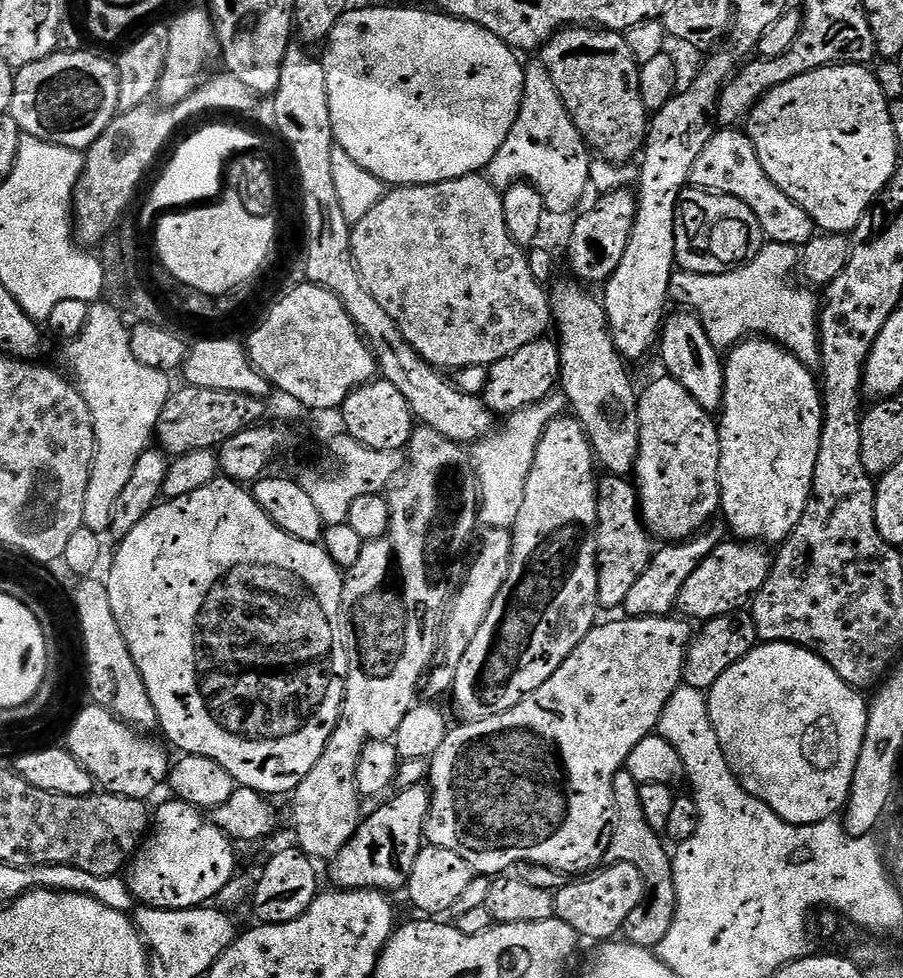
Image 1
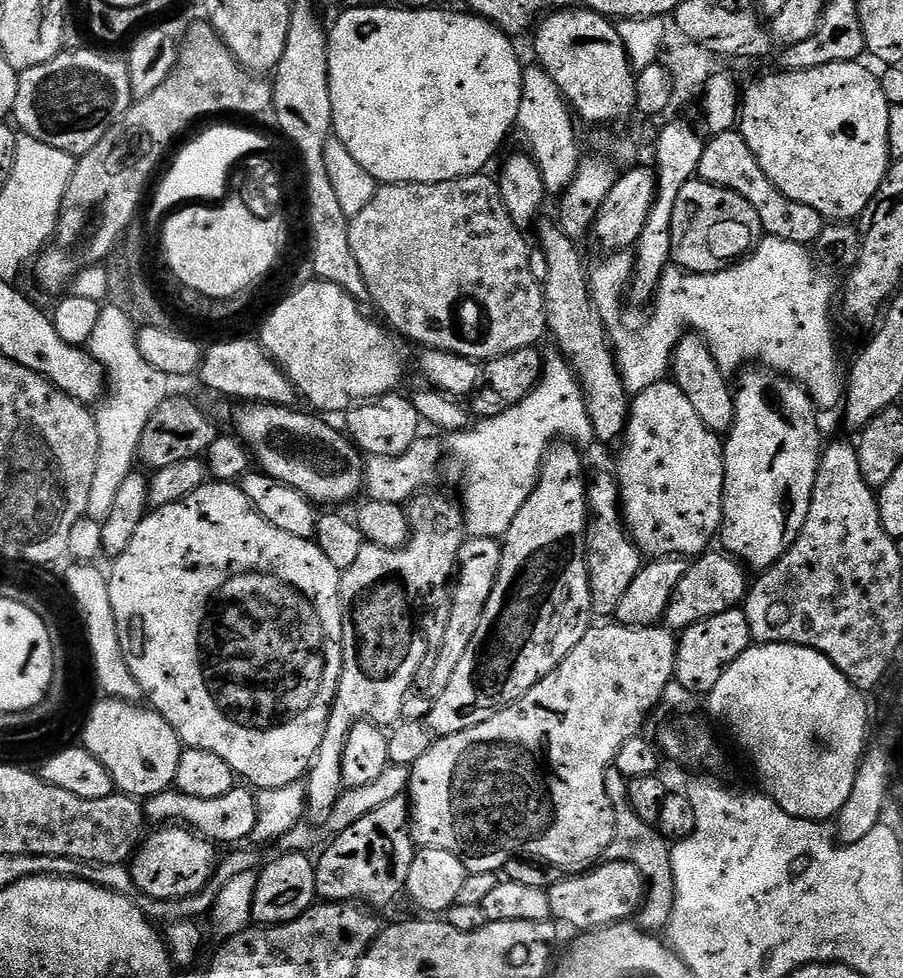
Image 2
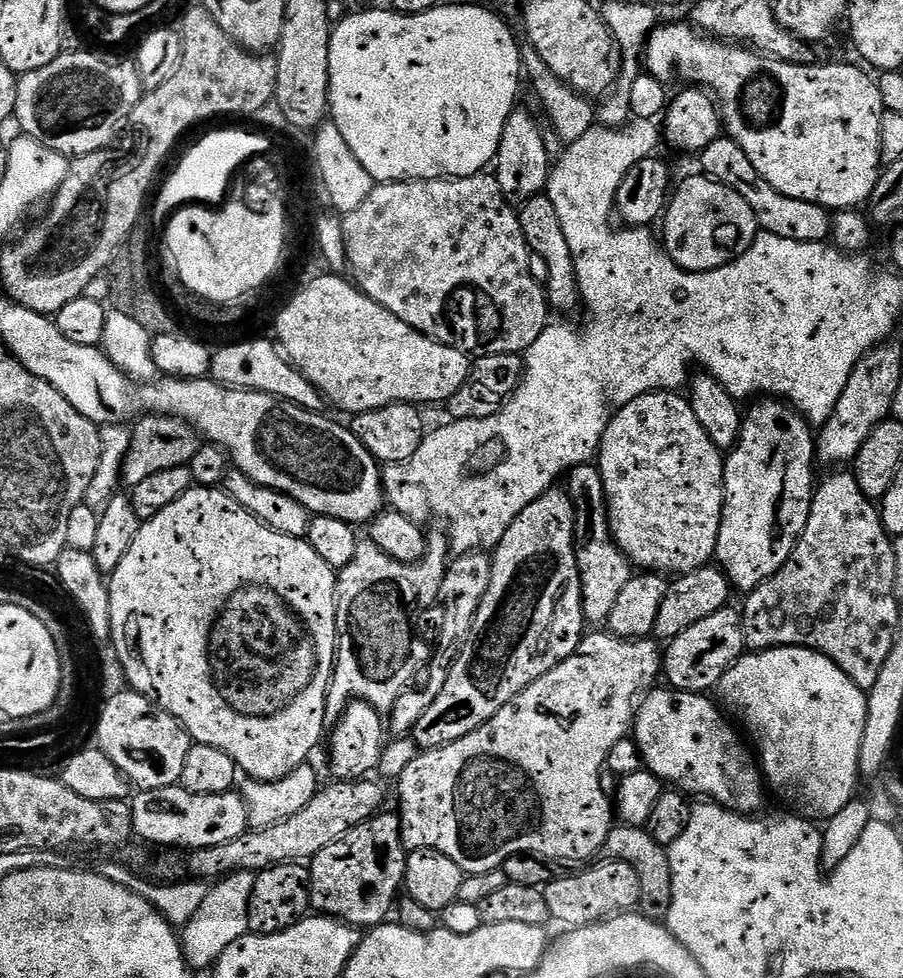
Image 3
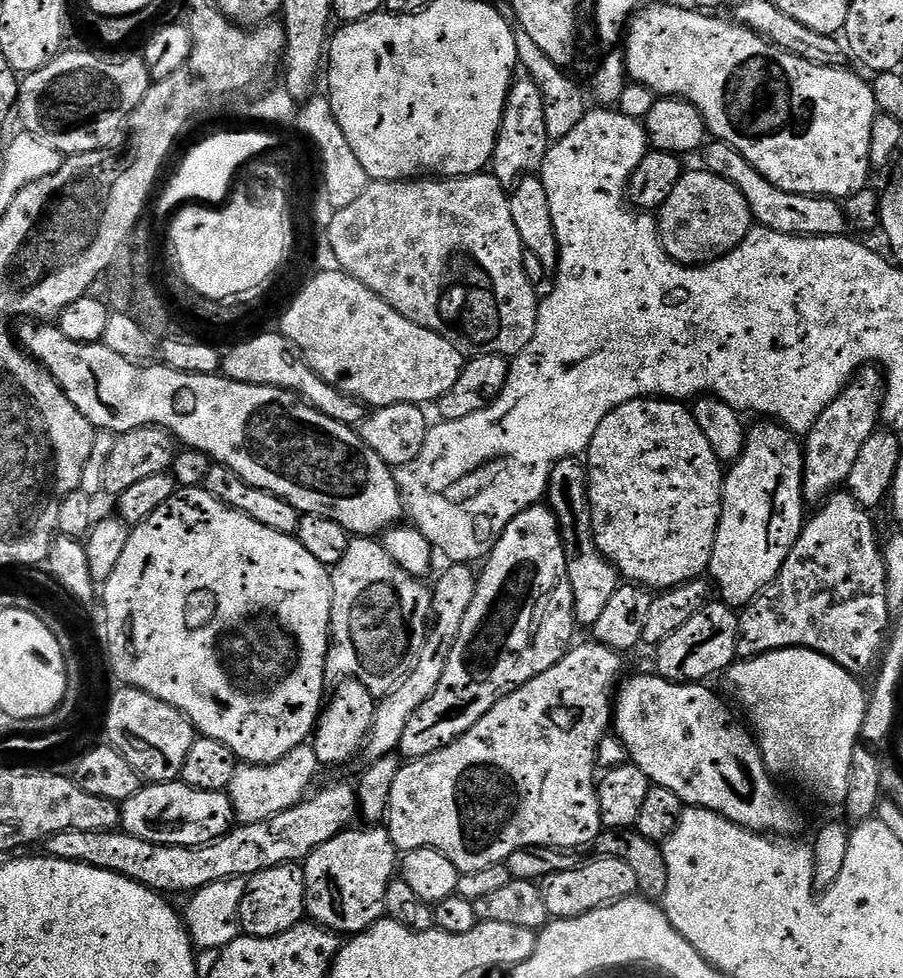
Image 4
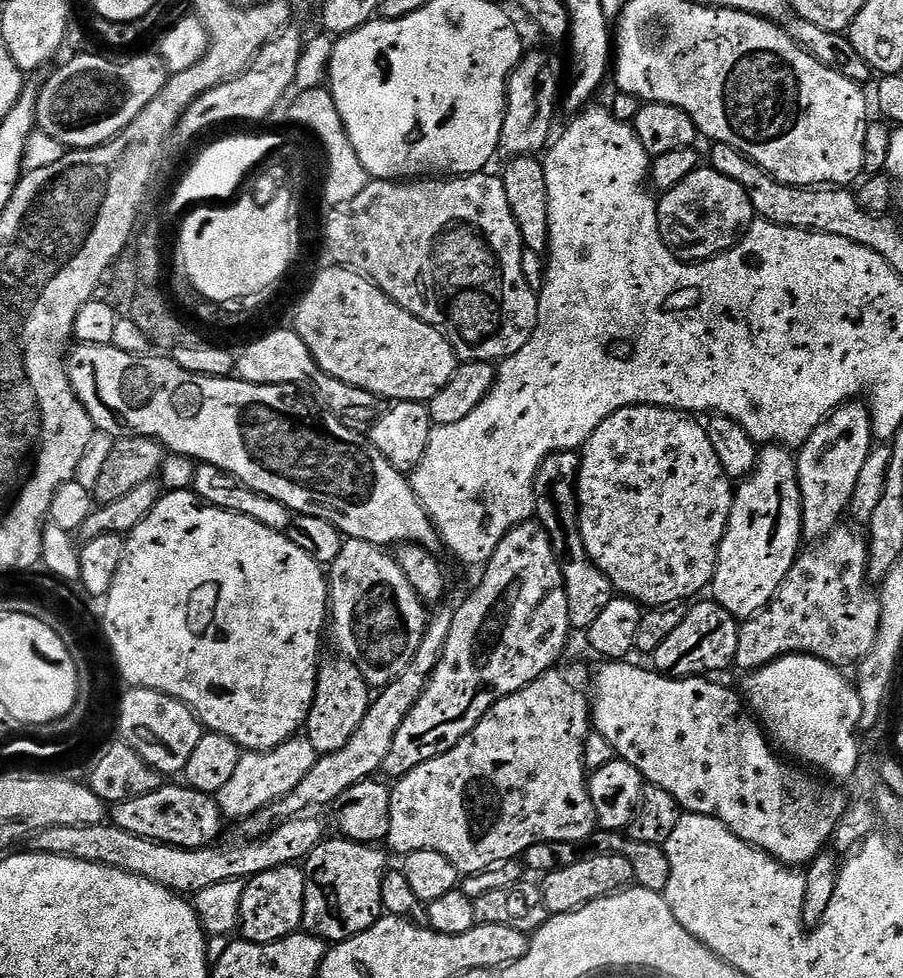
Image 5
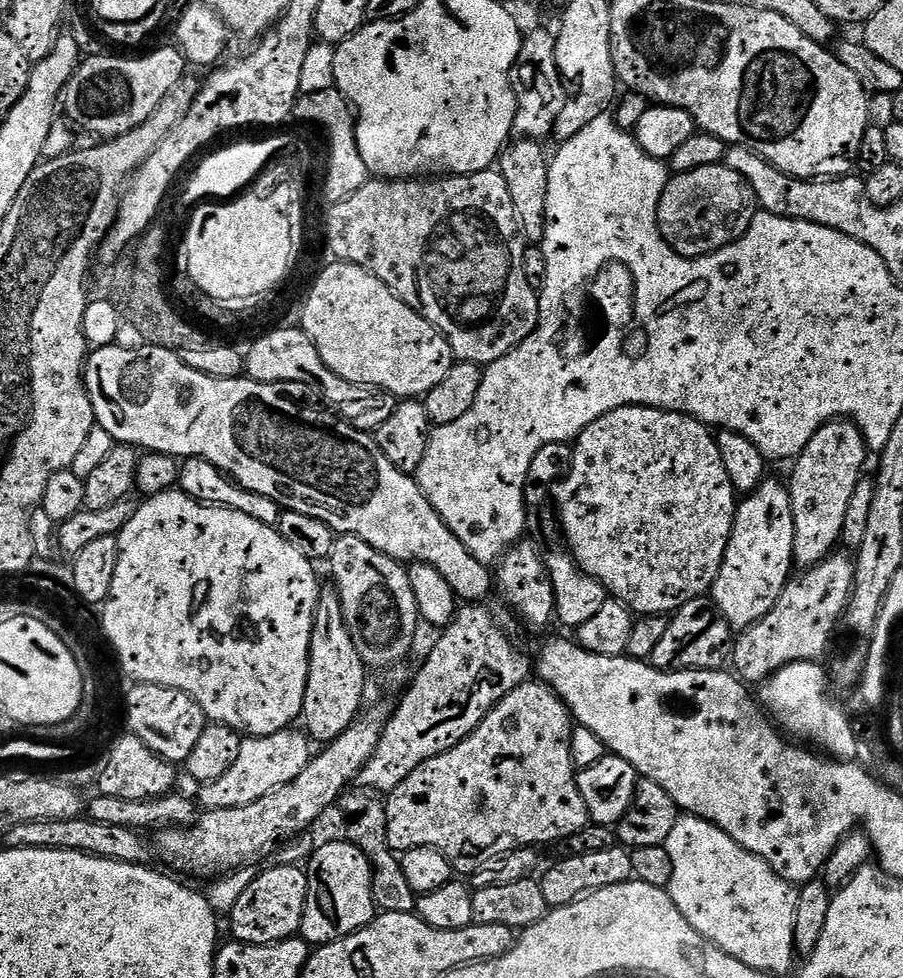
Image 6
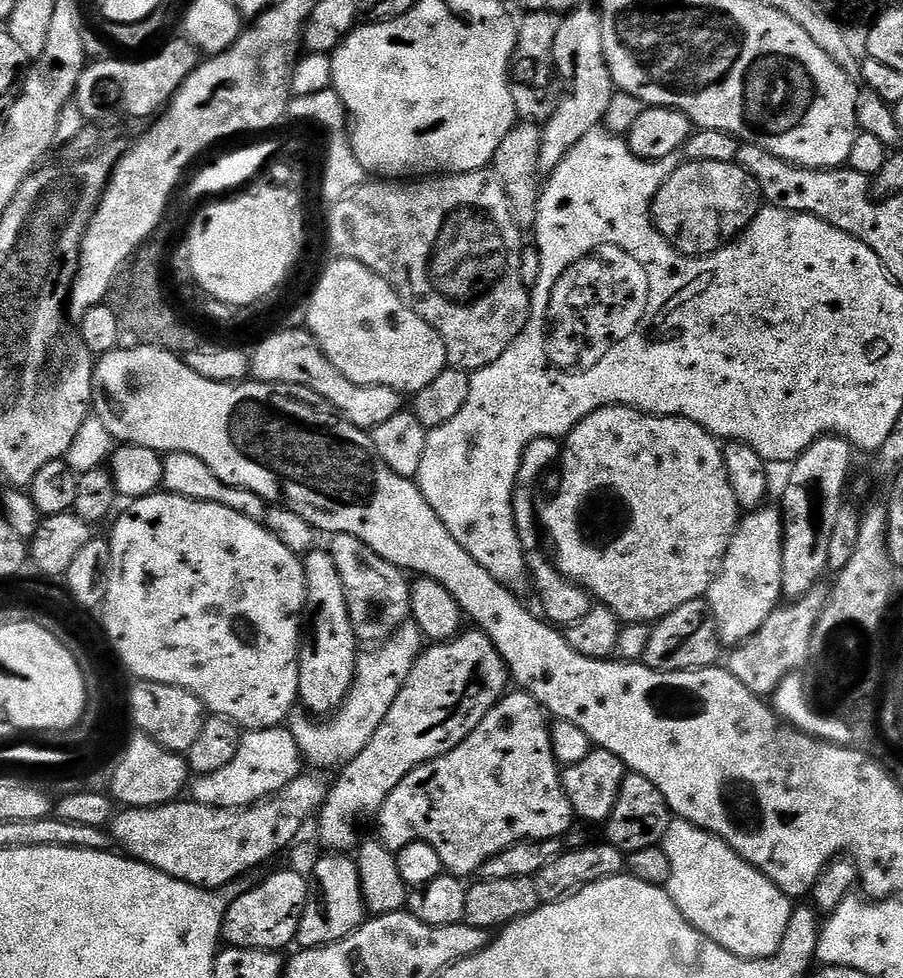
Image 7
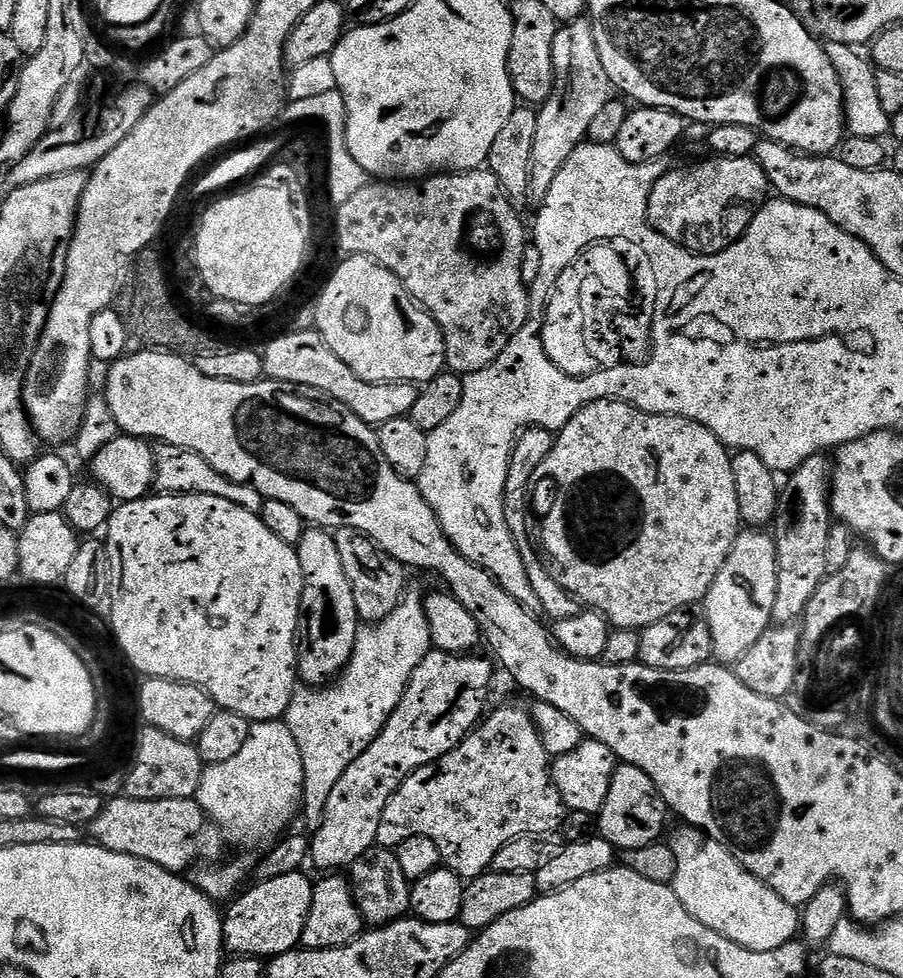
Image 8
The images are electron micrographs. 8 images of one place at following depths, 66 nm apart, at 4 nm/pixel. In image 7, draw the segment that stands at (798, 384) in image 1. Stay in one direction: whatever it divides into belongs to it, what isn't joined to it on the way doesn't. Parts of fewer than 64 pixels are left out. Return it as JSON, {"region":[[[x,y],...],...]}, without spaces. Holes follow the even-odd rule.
{"region":[[[761,506],[749,511],[736,525],[736,533],[732,535],[730,546],[726,550],[726,558],[722,562],[720,572],[714,578],[707,594],[708,605],[712,608],[714,618],[718,622],[720,643],[724,646],[735,646],[746,642],[755,634],[762,622],[770,618],[775,608],[782,603],[782,538],[784,537],[784,518],[779,507]]]}

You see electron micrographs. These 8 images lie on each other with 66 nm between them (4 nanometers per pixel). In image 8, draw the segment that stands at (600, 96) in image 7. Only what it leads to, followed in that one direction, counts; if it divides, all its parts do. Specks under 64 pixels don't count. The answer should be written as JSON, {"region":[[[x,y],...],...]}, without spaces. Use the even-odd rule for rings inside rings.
{"region":[[[587,18],[571,20],[568,24],[557,27],[554,38],[554,74],[556,81],[550,98],[536,113],[538,130],[534,134],[534,150],[530,154],[530,190],[528,191],[529,201],[532,202],[544,201],[550,186],[554,186],[554,178],[558,178],[570,154],[585,143],[590,130],[590,121],[602,111],[602,106],[606,106],[606,102],[614,92],[606,70],[602,66],[602,58],[598,58],[598,42],[594,42],[591,20]]]}

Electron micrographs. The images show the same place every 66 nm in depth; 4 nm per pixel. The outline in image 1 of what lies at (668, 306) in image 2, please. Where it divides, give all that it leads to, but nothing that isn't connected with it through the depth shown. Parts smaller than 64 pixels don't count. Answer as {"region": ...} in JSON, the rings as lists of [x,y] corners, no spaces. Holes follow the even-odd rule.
{"region":[[[768,242],[756,257],[734,272],[707,276],[680,270],[673,275],[672,286],[689,304],[685,305],[706,322],[716,349],[731,350],[745,338],[767,338],[783,344],[804,364],[816,366],[820,364],[818,296],[815,291],[804,286],[795,288],[788,281],[797,268],[797,249]]]}

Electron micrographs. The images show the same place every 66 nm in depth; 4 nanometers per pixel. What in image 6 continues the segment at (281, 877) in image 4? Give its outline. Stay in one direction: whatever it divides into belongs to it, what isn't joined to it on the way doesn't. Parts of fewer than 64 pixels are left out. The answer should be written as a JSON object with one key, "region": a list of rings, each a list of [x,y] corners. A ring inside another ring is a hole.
{"region":[[[276,864],[259,873],[233,904],[233,941],[241,944],[277,944],[293,939],[300,931],[302,914],[306,910],[308,873],[303,867]]]}

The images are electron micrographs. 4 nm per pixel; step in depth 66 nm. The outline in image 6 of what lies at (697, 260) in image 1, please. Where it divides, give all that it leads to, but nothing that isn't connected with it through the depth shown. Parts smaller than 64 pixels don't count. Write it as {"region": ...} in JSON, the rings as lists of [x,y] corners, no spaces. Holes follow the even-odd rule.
{"region":[[[723,163],[673,175],[660,196],[656,217],[662,239],[680,256],[695,258],[741,240],[757,211],[756,195],[746,178]]]}

